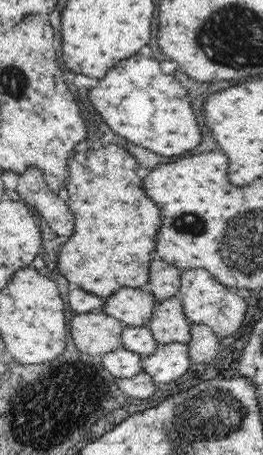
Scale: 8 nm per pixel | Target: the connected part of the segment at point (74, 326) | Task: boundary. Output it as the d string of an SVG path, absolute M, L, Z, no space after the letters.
M104 313L76 314L70 321L70 335L83 355L94 358L122 348L124 325Z

